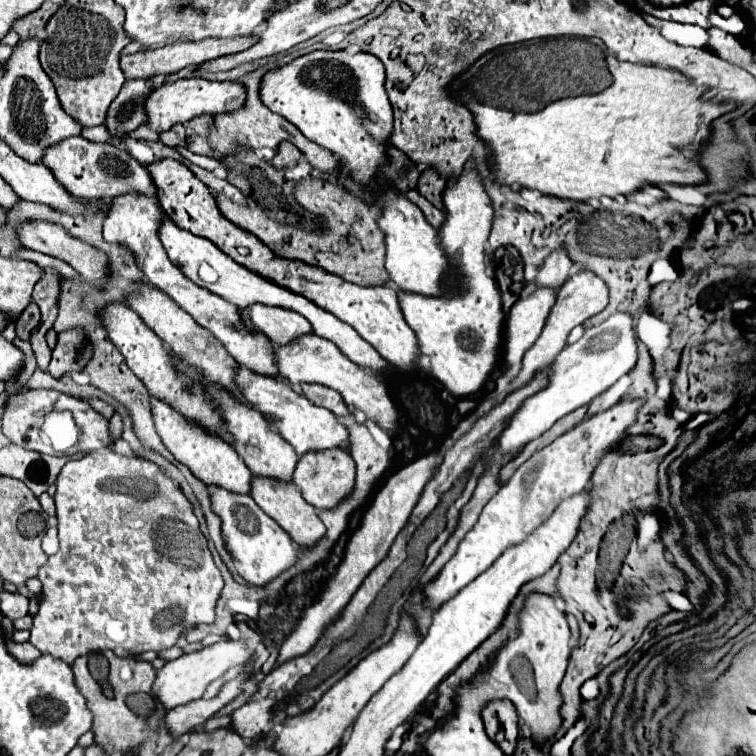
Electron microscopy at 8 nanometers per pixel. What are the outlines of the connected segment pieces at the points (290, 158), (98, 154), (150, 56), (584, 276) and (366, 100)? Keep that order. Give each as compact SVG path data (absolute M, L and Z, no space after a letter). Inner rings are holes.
M282 142L276 150L276 156L272 160L274 168L286 168L286 166L294 166L298 164L300 158L300 150L292 144L292 142Z
M68 138L60 144L54 144L44 152L42 164L52 170L52 174L72 192L76 198L98 200L98 198L116 198L126 192L140 192L156 198L156 188L150 180L150 174L144 164L136 162L128 150L114 144L96 144L86 138Z
M256 34L252 36L238 36L236 40L224 40L224 38L208 38L208 40L194 40L194 42L180 42L180 44L170 44L164 48L156 48L156 50L146 50L146 52L138 52L138 54L130 54L130 56L122 56L120 60L120 68L126 76L126 80L136 80L136 78L150 78L156 74L174 74L190 64L202 64L206 60L212 60L216 56L226 56L230 52L244 52L244 48L248 48L248 44L256 42Z
M578 270L574 272L566 282L564 286L560 288L558 292L558 298L556 298L556 304L552 306L552 312L548 316L548 322L540 334L540 338L536 340L536 344L526 352L524 356L524 362L522 362L522 370L520 374L516 376L516 384L512 390L518 390L520 386L528 384L534 376L536 370L540 368L546 368L548 364L552 364L552 360L558 356L558 352L566 346L566 338L570 334L570 330L578 324L582 324L584 320L592 318L594 314L598 314L600 310L604 310L608 304L608 286L604 284L604 280L600 276L596 276L594 272L590 270Z
M316 50L316 52L310 52L310 54L306 54L306 56L300 56L300 58L292 60L290 64L286 64L286 66L282 66L282 68L268 70L268 72L264 74L264 78L262 78L262 82L260 82L260 98L262 98L264 106L268 106L272 112L284 116L284 118L286 118L288 122L292 122L296 128L300 128L300 132L302 132L306 138L310 138L312 142L316 142L316 144L328 148L332 154L336 154L336 156L338 156L338 164L340 164L342 168L346 168L346 172L350 172L350 176L354 176L354 178L360 180L360 182L370 182L374 170L386 162L386 154L384 154L384 152L386 152L388 136L390 136L390 132L392 132L392 106L390 106L390 100L388 100L386 90L384 90L384 64L382 64L376 56L372 56L372 54L364 54L364 52L348 54L348 52L344 52L344 50L340 50L340 52ZM290 64L300 64L300 66L298 66L296 72L290 72Z

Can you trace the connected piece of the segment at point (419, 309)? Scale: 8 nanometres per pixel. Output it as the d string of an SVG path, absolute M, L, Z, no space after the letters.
M470 158L458 178L448 182L444 194L446 222L438 230L444 252L458 264L458 272L466 274L466 290L452 298L428 298L400 292L400 306L408 326L418 336L420 352L430 358L432 374L456 398L464 398L484 390L488 378L500 364L500 344L504 344L504 312L502 298L492 274L488 274L488 258L484 244L488 240L494 208Z

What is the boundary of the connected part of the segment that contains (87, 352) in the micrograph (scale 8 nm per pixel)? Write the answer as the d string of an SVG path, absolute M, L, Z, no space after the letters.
M70 328L68 332L58 334L58 344L52 352L48 370L54 378L60 378L62 374L84 370L90 358L92 358L92 346L86 332Z

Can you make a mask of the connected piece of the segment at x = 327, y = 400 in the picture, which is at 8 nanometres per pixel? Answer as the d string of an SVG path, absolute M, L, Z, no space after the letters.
M300 384L300 392L304 396L308 396L316 406L324 406L330 412L334 412L336 416L344 416L344 418L350 416L348 406L344 404L342 396L336 390L330 390L330 388L318 386L318 384Z

